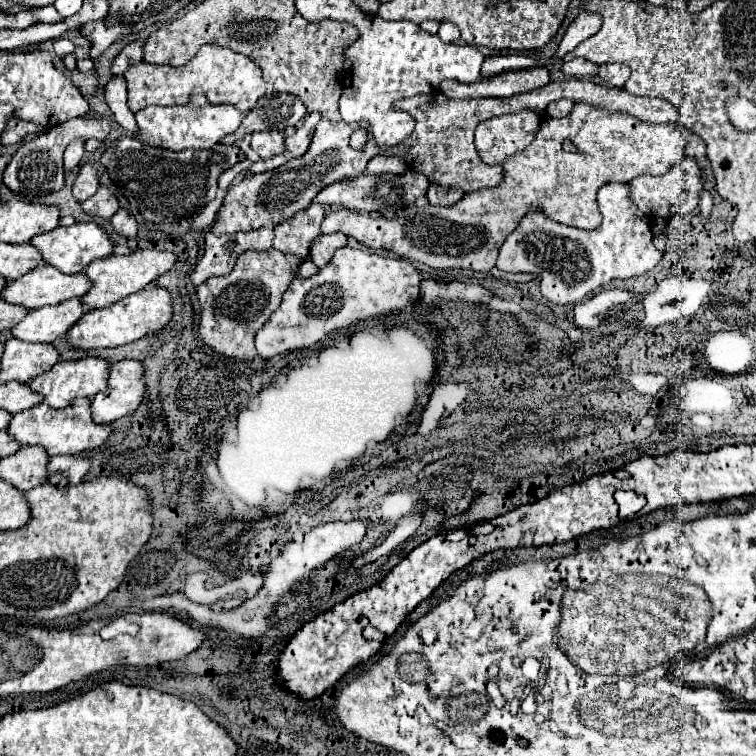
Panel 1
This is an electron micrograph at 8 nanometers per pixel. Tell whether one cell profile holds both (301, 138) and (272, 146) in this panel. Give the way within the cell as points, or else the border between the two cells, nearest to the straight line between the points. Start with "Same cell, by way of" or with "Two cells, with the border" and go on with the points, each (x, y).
Two cells, with the border (260, 162), (273, 159), (275, 156), (280, 156), (281, 154), (283, 154), (283, 152), (286, 150), (285, 138)

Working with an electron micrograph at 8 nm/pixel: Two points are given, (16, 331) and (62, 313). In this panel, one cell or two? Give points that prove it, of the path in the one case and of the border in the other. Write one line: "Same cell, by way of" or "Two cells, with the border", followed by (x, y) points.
Same cell, by way of (39, 317)

